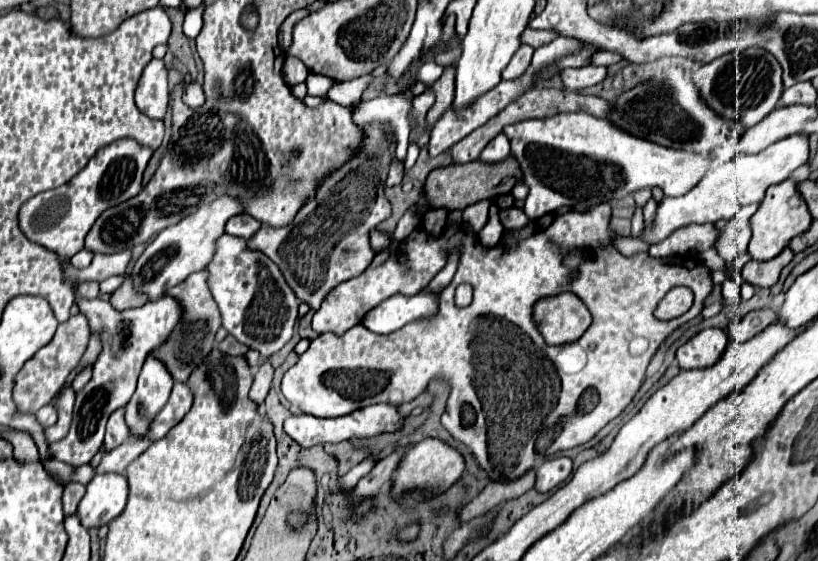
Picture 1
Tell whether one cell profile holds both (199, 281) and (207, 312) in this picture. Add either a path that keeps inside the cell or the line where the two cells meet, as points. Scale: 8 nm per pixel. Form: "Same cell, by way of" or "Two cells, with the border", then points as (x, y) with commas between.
Same cell, by way of (192, 298), (202, 311)

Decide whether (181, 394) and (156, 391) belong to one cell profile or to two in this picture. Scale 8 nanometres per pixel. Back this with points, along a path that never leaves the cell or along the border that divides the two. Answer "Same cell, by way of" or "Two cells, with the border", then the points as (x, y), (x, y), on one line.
Two cells, with the border (141, 438), (147, 435), (147, 430), (154, 422), (155, 416), (166, 406), (175, 382)

